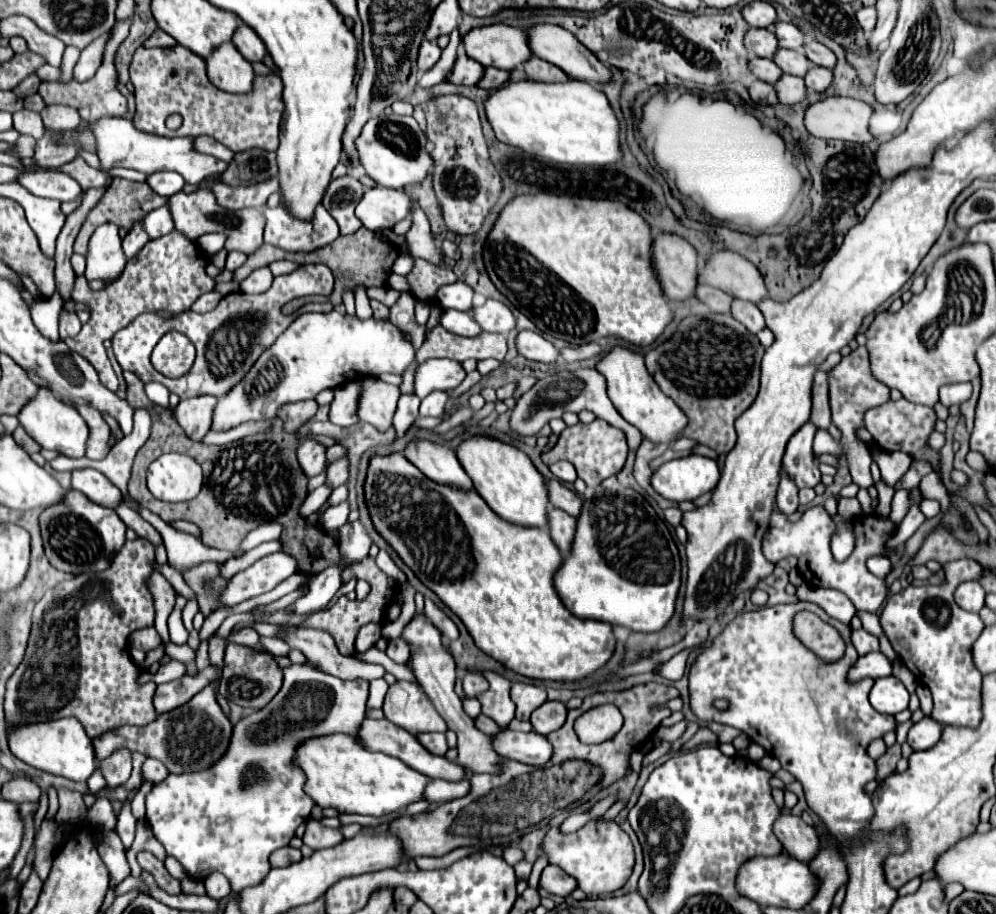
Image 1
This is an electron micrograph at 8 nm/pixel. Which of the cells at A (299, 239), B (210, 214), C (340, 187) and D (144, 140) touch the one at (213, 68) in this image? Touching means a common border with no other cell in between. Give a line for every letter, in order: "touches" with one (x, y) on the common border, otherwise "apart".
A: apart
B: apart
C: apart
D: apart

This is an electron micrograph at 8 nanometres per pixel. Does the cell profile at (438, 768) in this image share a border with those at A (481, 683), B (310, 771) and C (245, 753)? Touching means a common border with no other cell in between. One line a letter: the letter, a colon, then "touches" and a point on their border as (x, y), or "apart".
A: apart
B: touches (393, 757)
C: touches (359, 726)

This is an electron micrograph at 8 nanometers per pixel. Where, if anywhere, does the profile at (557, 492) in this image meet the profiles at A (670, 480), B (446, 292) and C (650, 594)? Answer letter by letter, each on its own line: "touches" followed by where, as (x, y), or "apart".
A: apart
B: apart
C: touches (580, 507)

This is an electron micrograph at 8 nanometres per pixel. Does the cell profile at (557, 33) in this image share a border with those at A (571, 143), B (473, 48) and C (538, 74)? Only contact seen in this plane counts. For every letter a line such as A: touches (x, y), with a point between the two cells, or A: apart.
A: touches (584, 80)
B: touches (527, 42)
C: touches (552, 63)

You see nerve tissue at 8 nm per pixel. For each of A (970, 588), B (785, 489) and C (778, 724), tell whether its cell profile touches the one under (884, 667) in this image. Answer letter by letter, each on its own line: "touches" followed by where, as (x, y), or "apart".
A: apart
B: apart
C: touches (860, 679)

